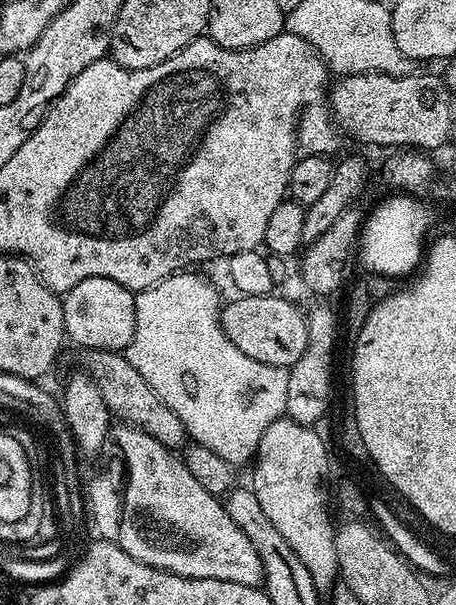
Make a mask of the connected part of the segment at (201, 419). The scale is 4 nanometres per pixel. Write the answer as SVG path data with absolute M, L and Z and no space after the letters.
M180 271L173 273L171 276L158 281L153 287L140 289L135 293L135 330L133 331L133 339L127 344L125 356L129 363L133 363L133 367L137 367L137 375L141 375L141 379L145 379L145 383L149 383L149 387L153 387L153 391L157 391L157 395L161 395L161 403L165 403L165 407L169 407L173 411L173 415L177 415L177 419L181 419L188 438L194 444L209 447L209 451L221 455L221 459L225 459L232 467L240 467L239 465L245 464L246 461L248 464L258 453L261 435L265 435L265 427L269 427L269 423L273 423L287 412L287 392L289 391L287 369L282 369L276 365L257 363L257 359L249 359L249 355L245 355L245 351L233 347L233 343L219 325L221 300L219 301L218 291L205 278L198 277L195 273L198 272Z

